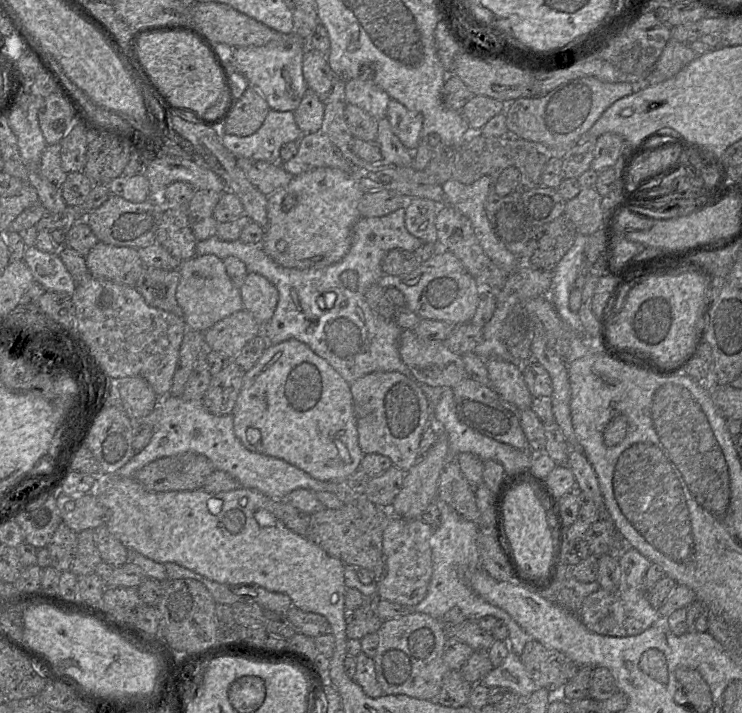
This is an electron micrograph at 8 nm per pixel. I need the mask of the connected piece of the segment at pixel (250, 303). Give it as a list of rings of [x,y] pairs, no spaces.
[[[247,273],[239,291],[244,310],[252,314],[260,325],[272,318],[278,302],[278,290],[268,279]]]

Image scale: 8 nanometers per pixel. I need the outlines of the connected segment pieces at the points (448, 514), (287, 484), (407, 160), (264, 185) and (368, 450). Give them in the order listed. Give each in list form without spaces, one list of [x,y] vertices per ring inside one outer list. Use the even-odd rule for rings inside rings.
[[[438,501],[438,507],[440,510],[440,525],[433,530],[430,538],[433,573],[426,597],[413,606],[413,612],[421,612],[436,619],[442,619],[451,608],[458,607],[467,620],[478,621],[484,616],[494,616],[502,620],[508,627],[510,651],[520,656],[525,644],[533,638],[509,613],[484,600],[468,585],[468,573],[480,568],[480,556],[477,548],[478,523],[462,518],[443,501]]]
[[[167,395],[164,398],[159,398],[158,404],[149,415],[139,420],[134,420],[134,424],[150,425],[153,429],[153,436],[149,444],[143,450],[136,453],[131,460],[113,474],[115,477],[134,477],[140,469],[155,460],[186,453],[197,453],[207,457],[215,470],[226,472],[232,476],[239,483],[240,487],[258,490],[272,499],[284,500],[290,492],[296,489],[340,494],[344,496],[345,501],[349,497],[363,497],[349,495],[344,489],[343,482],[320,481],[282,459],[249,451],[242,445],[234,433],[233,415],[213,415],[204,407],[202,400],[190,400],[183,396]]]
[[[387,117],[378,122],[378,136],[376,144],[379,146],[383,160],[400,167],[411,167],[413,153],[408,150],[393,133]]]
[[[237,157],[237,165],[247,179],[264,195],[270,196],[286,186],[294,176],[285,171],[281,164],[267,163],[242,157]]]
[[[374,372],[350,384],[356,418],[358,443],[366,454],[388,457],[392,465],[409,471],[419,460],[419,443],[432,419],[428,400],[420,384],[410,375],[400,372]]]

